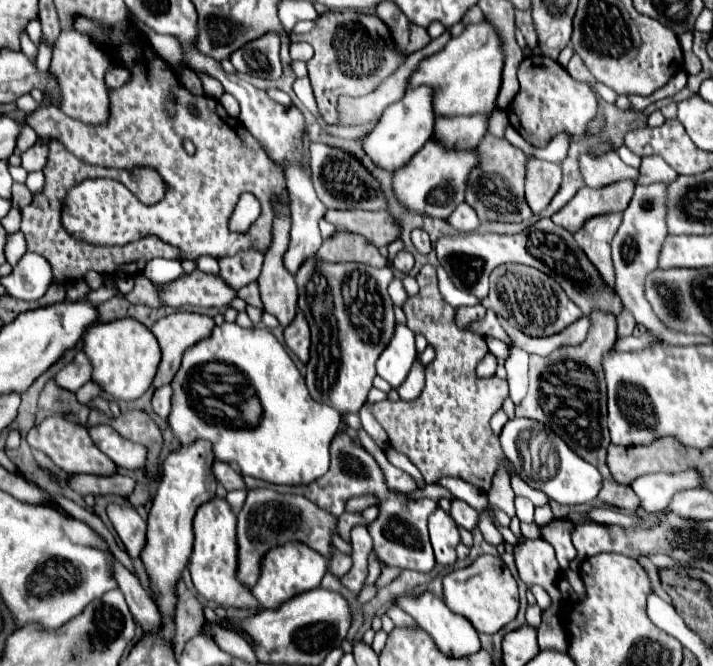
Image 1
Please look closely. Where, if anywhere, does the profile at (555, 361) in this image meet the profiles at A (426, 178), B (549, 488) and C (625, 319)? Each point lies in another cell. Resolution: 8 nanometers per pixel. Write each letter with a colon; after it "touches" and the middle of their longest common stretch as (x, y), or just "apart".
A: apart
B: touches (570, 448)
C: touches (616, 326)

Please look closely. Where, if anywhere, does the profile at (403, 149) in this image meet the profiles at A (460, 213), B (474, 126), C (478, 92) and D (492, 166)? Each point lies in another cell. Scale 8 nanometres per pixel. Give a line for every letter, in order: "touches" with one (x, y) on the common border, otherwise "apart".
A: apart
B: touches (434, 126)
C: touches (432, 95)
D: apart

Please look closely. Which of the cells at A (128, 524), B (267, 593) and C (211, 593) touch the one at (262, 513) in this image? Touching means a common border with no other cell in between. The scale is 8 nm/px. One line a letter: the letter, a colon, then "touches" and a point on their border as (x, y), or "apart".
A: apart
B: touches (284, 545)
C: touches (237, 555)

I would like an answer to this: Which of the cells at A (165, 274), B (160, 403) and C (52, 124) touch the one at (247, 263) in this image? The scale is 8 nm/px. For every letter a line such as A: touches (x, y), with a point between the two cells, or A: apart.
A: apart
B: apart
C: touches (242, 250)

